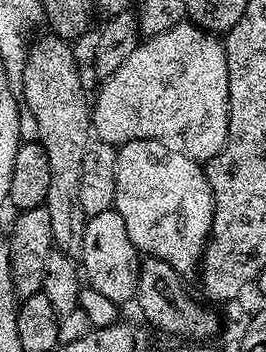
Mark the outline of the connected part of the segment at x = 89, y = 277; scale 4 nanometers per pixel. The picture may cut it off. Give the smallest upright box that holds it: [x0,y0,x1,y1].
[79,209,142,305]

